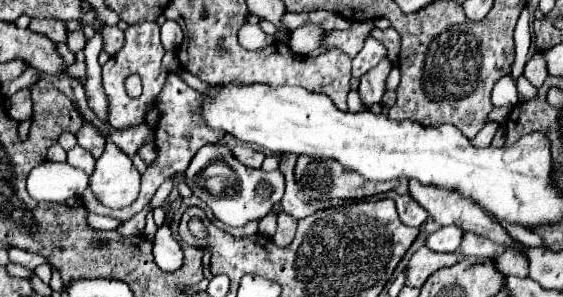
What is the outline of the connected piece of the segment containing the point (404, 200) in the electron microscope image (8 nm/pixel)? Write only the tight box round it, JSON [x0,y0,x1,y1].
[384,191,428,227]

